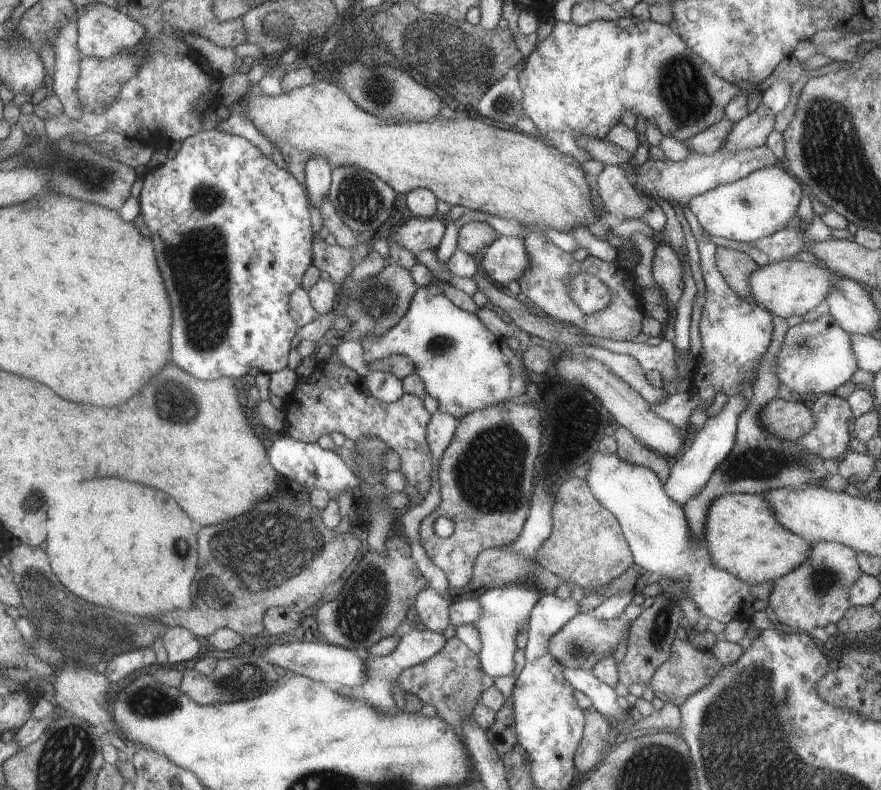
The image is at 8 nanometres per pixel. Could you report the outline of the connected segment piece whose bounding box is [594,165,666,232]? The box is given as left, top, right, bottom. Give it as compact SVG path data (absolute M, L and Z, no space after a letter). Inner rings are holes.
M605 165L603 171L594 178L595 187L605 212L624 220L638 218L638 220L642 220L656 232L664 230L666 215L660 205L654 199L642 196L634 186L632 179L626 177L623 169L623 166Z

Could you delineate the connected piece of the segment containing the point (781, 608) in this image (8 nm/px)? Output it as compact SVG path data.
M824 541L813 544L809 559L800 567L794 568L788 575L773 582L773 592L769 602L780 622L788 628L807 635L830 622L841 621L853 604L849 601L849 590L860 575L857 552L841 542Z

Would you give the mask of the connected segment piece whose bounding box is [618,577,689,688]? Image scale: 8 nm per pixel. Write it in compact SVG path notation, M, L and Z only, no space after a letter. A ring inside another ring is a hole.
M658 577L660 593L654 597L652 606L644 609L640 616L631 622L626 656L618 664L618 681L628 688L631 684L646 684L654 671L670 656L671 644L676 637L676 629L680 626L684 614L677 599L687 598L687 582L675 578Z

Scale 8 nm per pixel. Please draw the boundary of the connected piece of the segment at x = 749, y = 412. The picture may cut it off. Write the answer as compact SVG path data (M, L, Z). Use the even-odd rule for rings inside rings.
M777 317L773 321L772 342L769 344L769 350L761 358L760 369L755 372L752 394L747 400L746 408L738 416L733 453L716 467L704 490L683 506L696 541L704 538L709 508L719 496L732 493L760 495L776 487L787 489L801 489L812 485L823 487L822 482L827 474L823 464L824 459L803 451L795 442L773 435L763 420L765 407L770 401L778 398L778 388L783 383L778 374L778 355L789 328L785 318Z

